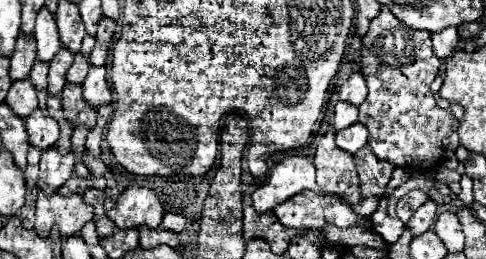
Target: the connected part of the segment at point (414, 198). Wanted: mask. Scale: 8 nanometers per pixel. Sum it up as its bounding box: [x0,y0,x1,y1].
[397,190,429,222]

